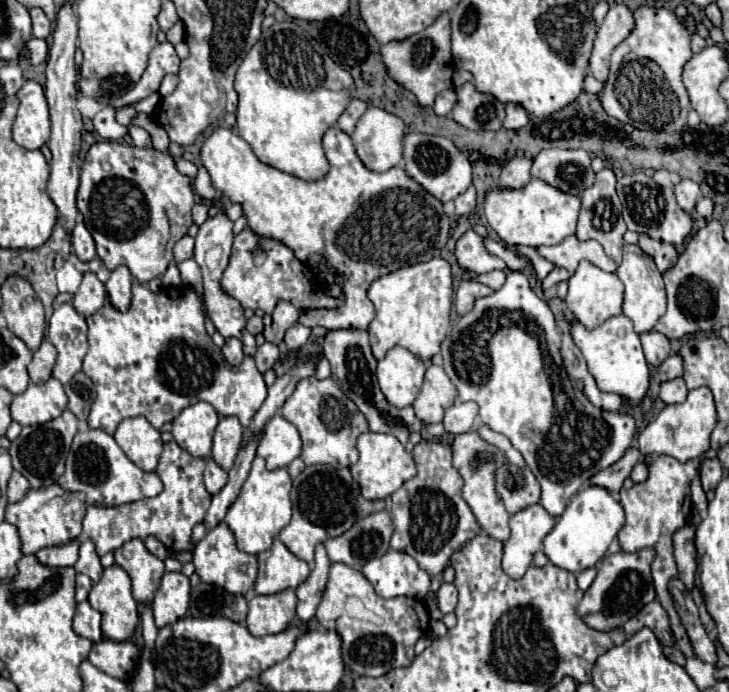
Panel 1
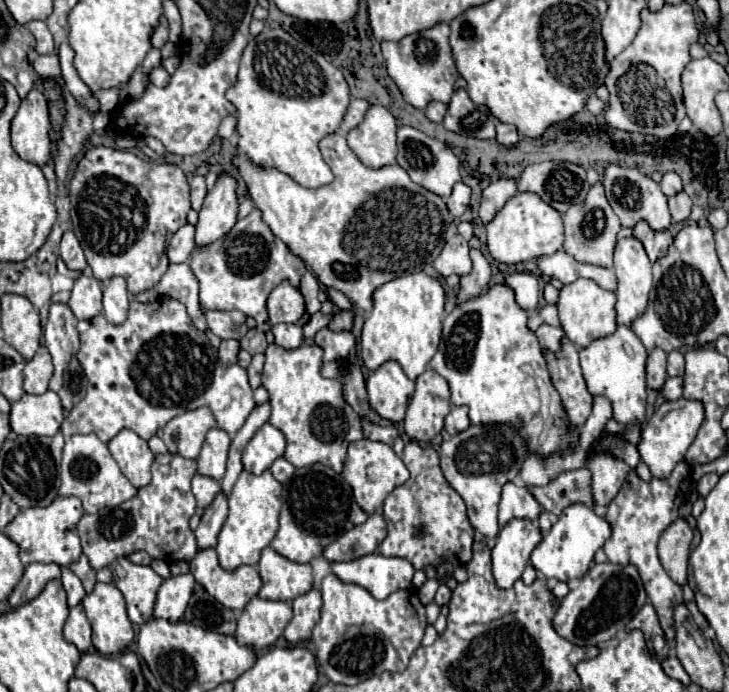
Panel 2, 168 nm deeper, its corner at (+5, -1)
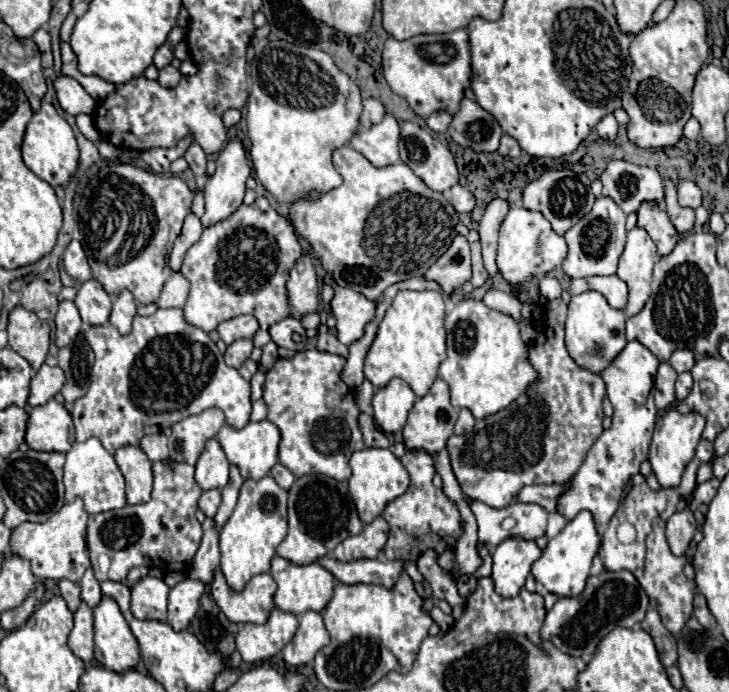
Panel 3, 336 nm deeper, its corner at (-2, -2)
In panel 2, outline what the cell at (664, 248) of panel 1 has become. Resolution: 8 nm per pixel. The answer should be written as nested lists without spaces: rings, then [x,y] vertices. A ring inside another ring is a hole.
[[[637,222],[637,226],[633,228],[633,236],[637,240],[641,240],[641,244],[647,250],[647,256],[651,262],[655,262],[657,258],[661,258],[663,254],[667,254],[669,246],[673,244],[673,236],[671,232],[655,232],[649,228],[647,222]]]

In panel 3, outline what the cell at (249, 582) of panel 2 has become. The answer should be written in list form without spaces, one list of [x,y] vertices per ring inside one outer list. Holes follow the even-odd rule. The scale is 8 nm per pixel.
[[[220,571],[212,581],[212,597],[216,605],[234,623],[266,623],[274,609],[274,593],[276,581],[268,573],[252,577],[242,593],[232,591]]]

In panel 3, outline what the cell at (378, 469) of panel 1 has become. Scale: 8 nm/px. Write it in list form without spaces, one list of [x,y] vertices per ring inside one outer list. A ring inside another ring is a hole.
[[[362,449],[356,451],[350,459],[350,467],[352,467],[352,477],[348,481],[348,489],[350,495],[354,499],[356,511],[360,515],[360,521],[364,523],[364,527],[368,523],[372,523],[372,519],[376,519],[378,515],[382,515],[384,507],[400,497],[410,483],[408,471],[404,469],[404,465],[400,463],[398,457],[394,457],[394,453],[390,449]]]

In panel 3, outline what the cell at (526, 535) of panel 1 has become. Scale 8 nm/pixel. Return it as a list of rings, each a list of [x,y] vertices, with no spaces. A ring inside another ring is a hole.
[[[506,539],[492,555],[492,581],[494,589],[502,597],[516,597],[530,575],[532,563],[540,557],[540,549],[534,541]]]

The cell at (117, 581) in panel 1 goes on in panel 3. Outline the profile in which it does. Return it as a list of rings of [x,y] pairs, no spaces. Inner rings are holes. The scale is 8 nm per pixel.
[[[110,597],[94,609],[94,659],[110,671],[130,671],[140,661],[136,637]]]

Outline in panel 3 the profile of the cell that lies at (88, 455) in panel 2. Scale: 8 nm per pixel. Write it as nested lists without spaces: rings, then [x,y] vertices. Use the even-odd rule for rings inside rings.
[[[94,437],[84,443],[74,443],[72,449],[66,453],[64,487],[66,487],[66,501],[70,503],[76,497],[80,497],[84,501],[84,509],[88,513],[104,513],[104,511],[120,509],[126,505],[124,477],[116,465],[114,457]]]

